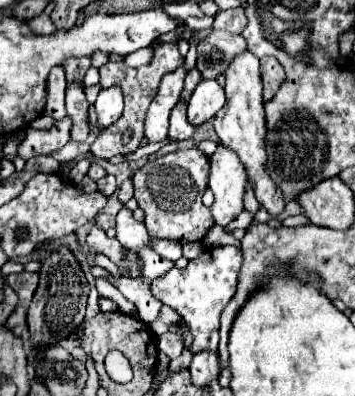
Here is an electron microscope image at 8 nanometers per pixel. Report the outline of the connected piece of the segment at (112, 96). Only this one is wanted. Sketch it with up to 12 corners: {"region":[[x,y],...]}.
{"region":[[103,88],[95,100],[99,128],[123,112],[121,88]]}

